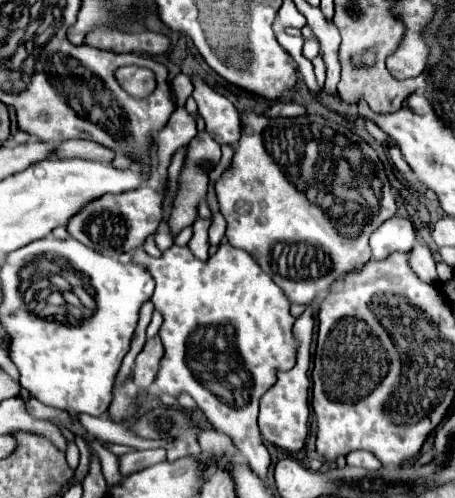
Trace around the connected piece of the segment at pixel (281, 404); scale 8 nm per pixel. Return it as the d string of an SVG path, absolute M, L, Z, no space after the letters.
M306 308L300 318L294 322L294 338L296 338L296 364L286 370L276 374L276 384L262 396L260 400L260 430L262 436L286 450L300 450L304 446L306 434L308 434L308 390L310 390L310 380L308 380L308 366L310 366L310 340L312 340L312 328L314 328L314 318L312 318L312 308Z

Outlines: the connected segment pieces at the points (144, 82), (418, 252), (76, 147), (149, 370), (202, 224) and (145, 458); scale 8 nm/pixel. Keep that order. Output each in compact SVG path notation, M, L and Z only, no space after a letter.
M138 66L118 68L116 80L122 82L126 92L132 94L134 98L146 98L148 94L152 94L152 90L156 86L154 74L148 68L138 68Z
M416 244L408 252L408 264L418 274L418 278L422 282L428 282L428 284L438 282L438 274L436 274L436 268L434 268L436 262L434 262L432 252L430 252L430 248L426 244Z
M66 140L54 150L54 158L88 158L98 162L110 162L114 152L90 140Z
M158 336L152 340L146 340L142 352L136 356L136 364L132 370L132 382L140 390L146 390L154 382L162 354L164 354L164 348L162 348L162 342Z
M198 218L194 224L192 224L192 238L188 242L188 248L192 248L192 254L200 260L206 260L208 258L208 226L210 226L210 220L202 220Z
M156 448L156 450L140 450L140 452L128 452L118 456L118 464L120 464L120 474L122 476L130 476L138 470L144 470L148 466L154 466L158 462L166 460L166 450L164 448Z

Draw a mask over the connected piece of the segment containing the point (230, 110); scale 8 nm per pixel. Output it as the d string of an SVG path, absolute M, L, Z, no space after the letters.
M208 86L196 88L194 98L198 104L198 112L206 122L206 132L218 144L234 144L240 140L242 116L228 98Z

